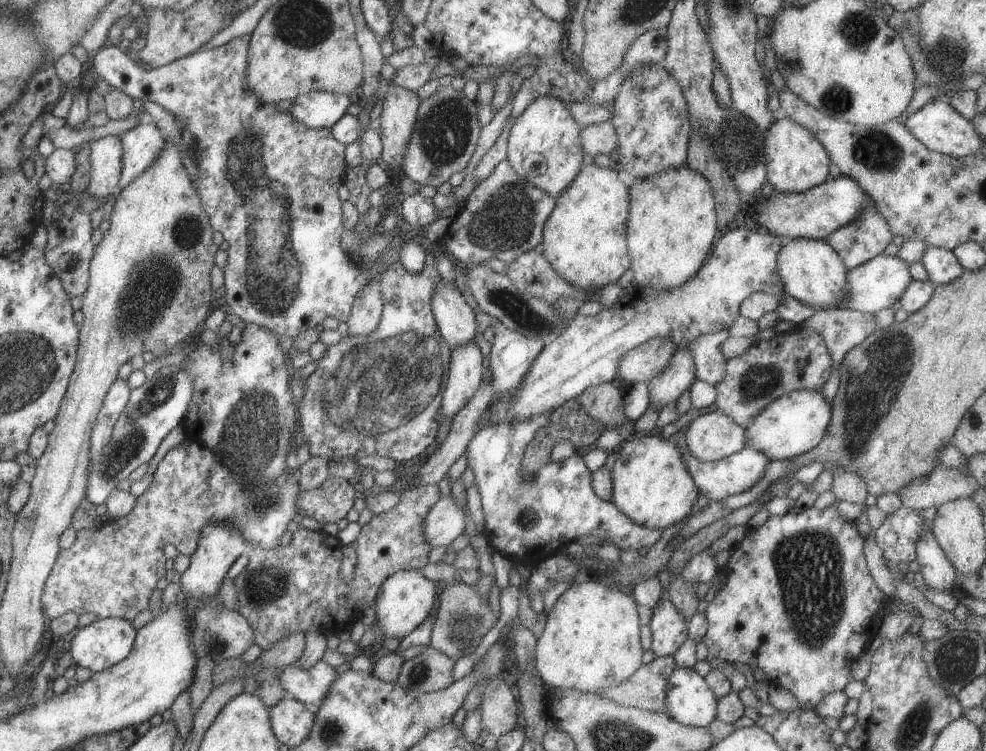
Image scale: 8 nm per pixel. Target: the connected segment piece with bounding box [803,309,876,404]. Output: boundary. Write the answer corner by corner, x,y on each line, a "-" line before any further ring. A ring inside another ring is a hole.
835,309
830,311
818,311
810,318
803,322
804,327
815,326
815,331
821,336
825,347
827,348
828,356
831,360
831,371
825,384
821,386
820,392
823,398
827,400
827,404
832,404
833,396
839,385
839,368
841,368
841,360
853,346
863,342
871,332
875,330
874,315
861,312
846,312
845,310

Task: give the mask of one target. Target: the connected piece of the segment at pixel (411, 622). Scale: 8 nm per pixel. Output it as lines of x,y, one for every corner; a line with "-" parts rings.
399,570
391,574
377,592
374,600
377,628
388,638
402,638
425,621
432,609
436,584
427,580
418,570

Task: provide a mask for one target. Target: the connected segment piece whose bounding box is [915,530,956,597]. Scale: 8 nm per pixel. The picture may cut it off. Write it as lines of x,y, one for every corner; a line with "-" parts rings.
929,530
919,534
915,551
919,571
927,588
938,591
943,597
945,592
952,591
956,572

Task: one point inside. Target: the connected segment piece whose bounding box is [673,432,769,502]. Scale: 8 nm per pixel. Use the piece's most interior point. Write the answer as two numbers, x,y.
732,475

